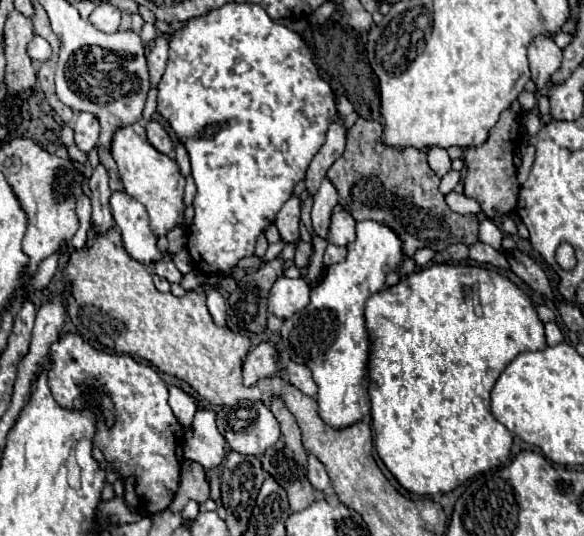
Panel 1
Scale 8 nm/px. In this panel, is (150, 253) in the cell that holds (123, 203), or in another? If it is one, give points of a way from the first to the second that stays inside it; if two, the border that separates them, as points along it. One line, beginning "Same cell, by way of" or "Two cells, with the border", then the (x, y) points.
Same cell, by way of (123, 224)

